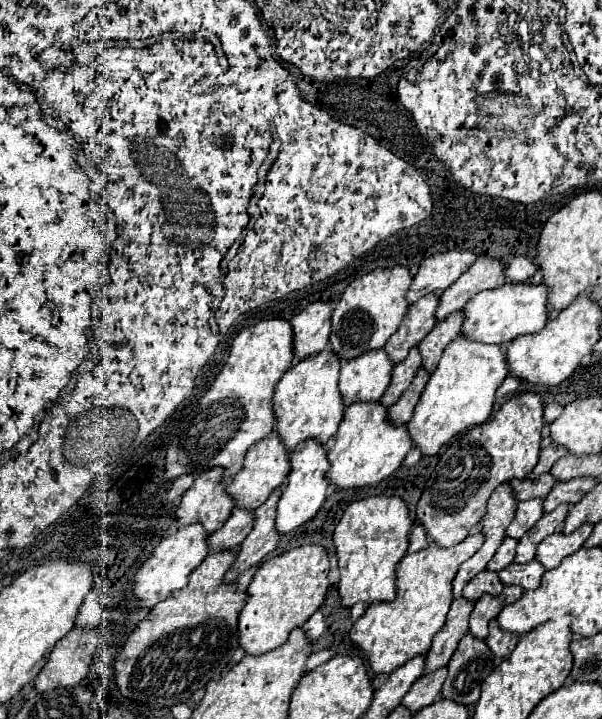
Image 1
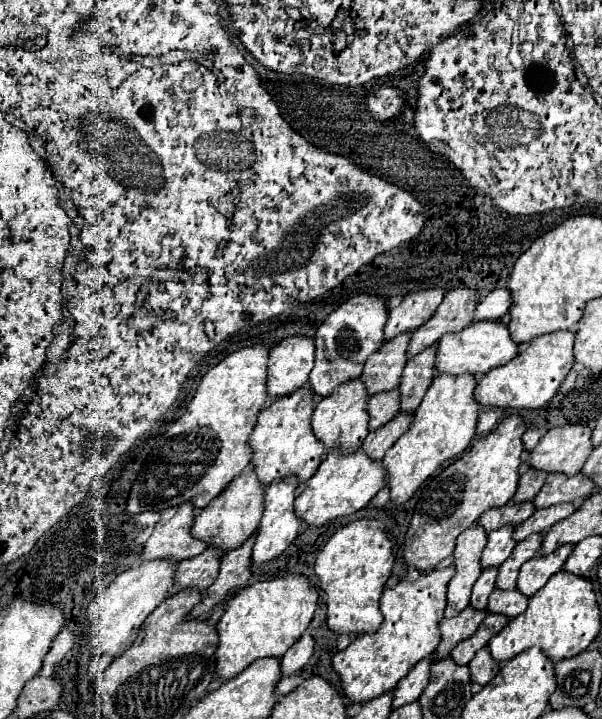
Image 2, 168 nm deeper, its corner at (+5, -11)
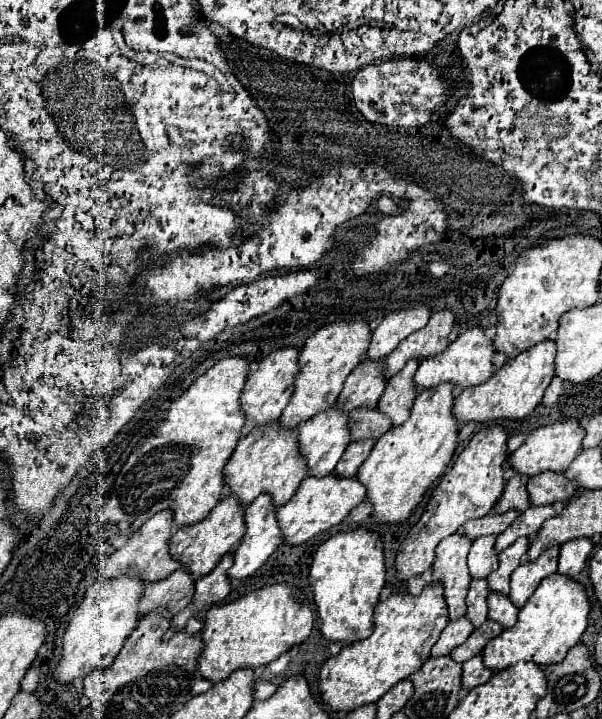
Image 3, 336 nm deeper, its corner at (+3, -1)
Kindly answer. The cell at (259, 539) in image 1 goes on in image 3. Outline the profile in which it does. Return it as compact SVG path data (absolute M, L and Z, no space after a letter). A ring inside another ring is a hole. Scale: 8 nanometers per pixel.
M226 553L220 563L210 571L206 573L204 577L200 577L196 581L196 593L194 593L194 599L192 603L188 605L188 613L194 617L198 615L200 611L208 609L210 605L222 601L228 593L230 593L230 577L228 577L228 569L232 567L232 553Z

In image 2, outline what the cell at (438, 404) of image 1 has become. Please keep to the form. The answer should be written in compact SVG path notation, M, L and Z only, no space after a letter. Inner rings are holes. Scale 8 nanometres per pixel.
M440 375L434 377L422 403L416 409L416 421L410 429L386 451L382 467L386 471L386 487L394 505L406 503L416 489L444 463L466 451L474 433L480 405L474 401L474 375Z

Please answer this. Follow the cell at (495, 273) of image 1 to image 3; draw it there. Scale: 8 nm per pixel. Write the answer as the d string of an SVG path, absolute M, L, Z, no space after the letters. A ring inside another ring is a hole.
M442 309L442 311L432 313L426 327L406 337L394 349L394 353L386 357L386 375L392 377L394 373L398 373L406 365L406 361L412 357L430 357L446 349L448 335L454 323L456 323L456 317L452 309Z

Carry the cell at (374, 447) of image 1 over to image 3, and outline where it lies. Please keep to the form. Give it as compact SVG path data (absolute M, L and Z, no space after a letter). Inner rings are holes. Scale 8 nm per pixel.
M330 473L326 477L306 477L294 497L278 509L276 517L280 523L280 529L284 533L284 541L288 545L300 545L314 537L320 531L326 531L340 521L348 517L348 513L366 499L366 485L360 483L356 477L340 477L336 473Z

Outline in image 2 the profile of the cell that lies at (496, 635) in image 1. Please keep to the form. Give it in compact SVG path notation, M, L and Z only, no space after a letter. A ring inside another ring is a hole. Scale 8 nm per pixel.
M488 647L480 649L480 651L474 655L474 659L468 663L468 667L470 667L470 679L472 679L472 683L476 683L476 685L486 685L486 683L500 671L498 663L496 663L494 659L490 659Z

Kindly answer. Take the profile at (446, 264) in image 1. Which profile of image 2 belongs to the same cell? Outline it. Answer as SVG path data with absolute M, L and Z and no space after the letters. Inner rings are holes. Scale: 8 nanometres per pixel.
M426 289L410 293L394 307L384 325L384 341L392 341L400 333L412 333L422 327L438 309L444 297L444 289Z

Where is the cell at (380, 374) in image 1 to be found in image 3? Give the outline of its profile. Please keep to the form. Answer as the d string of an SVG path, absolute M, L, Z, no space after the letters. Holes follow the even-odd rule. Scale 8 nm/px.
M332 405L330 409L322 411L322 413L314 415L314 417L310 417L302 425L298 425L298 441L300 441L304 457L308 459L308 471L310 471L310 475L322 477L322 475L332 473L334 465L340 461L342 453L350 445L350 437L352 437L350 417L348 417L348 413L336 409L336 405Z

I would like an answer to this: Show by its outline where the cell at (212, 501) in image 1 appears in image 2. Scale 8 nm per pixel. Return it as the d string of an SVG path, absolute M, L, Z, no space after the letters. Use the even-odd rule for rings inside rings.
M188 503L162 511L160 521L152 531L152 537L142 547L140 561L172 559L178 563L200 555L206 545L190 535L194 513L196 509Z

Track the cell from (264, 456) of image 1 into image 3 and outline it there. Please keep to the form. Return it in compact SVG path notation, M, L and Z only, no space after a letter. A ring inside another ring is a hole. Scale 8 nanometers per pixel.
M228 495L202 521L176 529L170 537L170 553L172 553L172 557L180 559L182 567L190 569L194 579L198 579L198 577L210 573L214 563L218 563L224 553L232 551L238 545L238 541L242 541L244 533L246 533L244 505L238 503L236 497Z

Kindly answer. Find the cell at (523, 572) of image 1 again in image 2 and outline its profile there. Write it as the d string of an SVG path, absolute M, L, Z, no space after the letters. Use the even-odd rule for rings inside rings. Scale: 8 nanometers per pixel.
M494 589L492 595L490 595L486 611L488 613L500 613L500 615L506 615L508 619L514 619L526 607L528 607L528 599L518 589L512 589L512 591Z

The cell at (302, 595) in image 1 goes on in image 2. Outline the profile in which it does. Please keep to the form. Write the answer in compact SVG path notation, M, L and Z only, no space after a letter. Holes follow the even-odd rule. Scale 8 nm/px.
M286 575L268 579L240 589L226 603L226 611L218 621L216 647L216 677L222 681L234 679L248 665L264 657L282 657L308 629L318 607L318 591L302 575Z

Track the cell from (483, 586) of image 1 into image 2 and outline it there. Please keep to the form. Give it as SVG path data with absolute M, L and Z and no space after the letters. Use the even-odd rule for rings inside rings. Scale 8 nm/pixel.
M466 607L464 611L460 611L456 617L452 619L442 619L440 621L440 645L436 647L438 659L448 659L450 651L460 643L466 641L480 625L480 621L486 617L486 611L476 611L472 607Z

